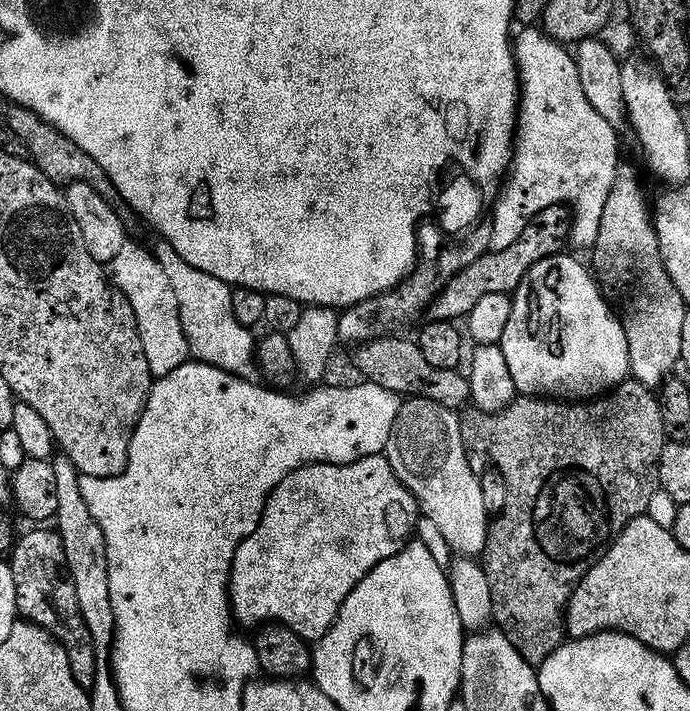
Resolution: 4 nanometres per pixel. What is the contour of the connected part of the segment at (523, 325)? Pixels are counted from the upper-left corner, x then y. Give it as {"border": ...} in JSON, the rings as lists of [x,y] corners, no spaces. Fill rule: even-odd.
{"border":[[[568,255],[551,256],[538,262],[538,266],[534,266],[534,270],[522,278],[511,297],[510,318],[499,346],[506,355],[519,395],[586,402],[605,395],[631,375],[628,339],[621,317],[615,316],[611,306],[604,301],[605,293],[595,275]]]}

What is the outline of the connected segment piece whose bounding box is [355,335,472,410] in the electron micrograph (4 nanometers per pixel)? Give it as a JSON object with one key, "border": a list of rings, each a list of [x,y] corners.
{"border":[[[399,335],[384,336],[380,340],[371,340],[370,343],[359,345],[355,349],[356,368],[364,375],[361,377],[367,383],[382,386],[382,390],[390,390],[401,398],[438,402],[453,410],[463,409],[471,401],[472,387],[463,371],[438,370],[438,366],[430,366],[415,339],[400,339],[404,338]]]}

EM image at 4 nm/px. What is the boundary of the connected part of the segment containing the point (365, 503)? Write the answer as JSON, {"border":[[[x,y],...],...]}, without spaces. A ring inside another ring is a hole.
{"border":[[[387,455],[362,458],[353,464],[308,464],[290,473],[286,479],[272,491],[272,497],[266,502],[266,510],[262,514],[262,522],[250,538],[246,538],[238,546],[238,554],[234,558],[232,567],[232,583],[230,585],[230,599],[232,602],[232,614],[237,625],[245,624],[251,630],[259,629],[270,623],[284,625],[285,628],[294,630],[302,639],[315,642],[327,636],[329,630],[336,624],[340,613],[340,607],[346,602],[346,598],[360,585],[362,578],[366,578],[386,558],[394,558],[413,539],[416,532],[416,523],[421,523],[422,513],[420,505],[409,494],[404,483],[396,477],[390,466]]]}

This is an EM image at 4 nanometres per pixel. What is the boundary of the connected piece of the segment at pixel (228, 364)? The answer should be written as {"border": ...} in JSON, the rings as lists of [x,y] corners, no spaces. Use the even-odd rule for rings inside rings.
{"border":[[[163,238],[157,239],[155,246],[152,246],[152,253],[178,295],[182,326],[186,331],[192,356],[199,363],[226,370],[232,376],[251,379],[258,370],[256,338],[251,329],[242,326],[234,318],[232,286],[213,275],[194,269]]]}

